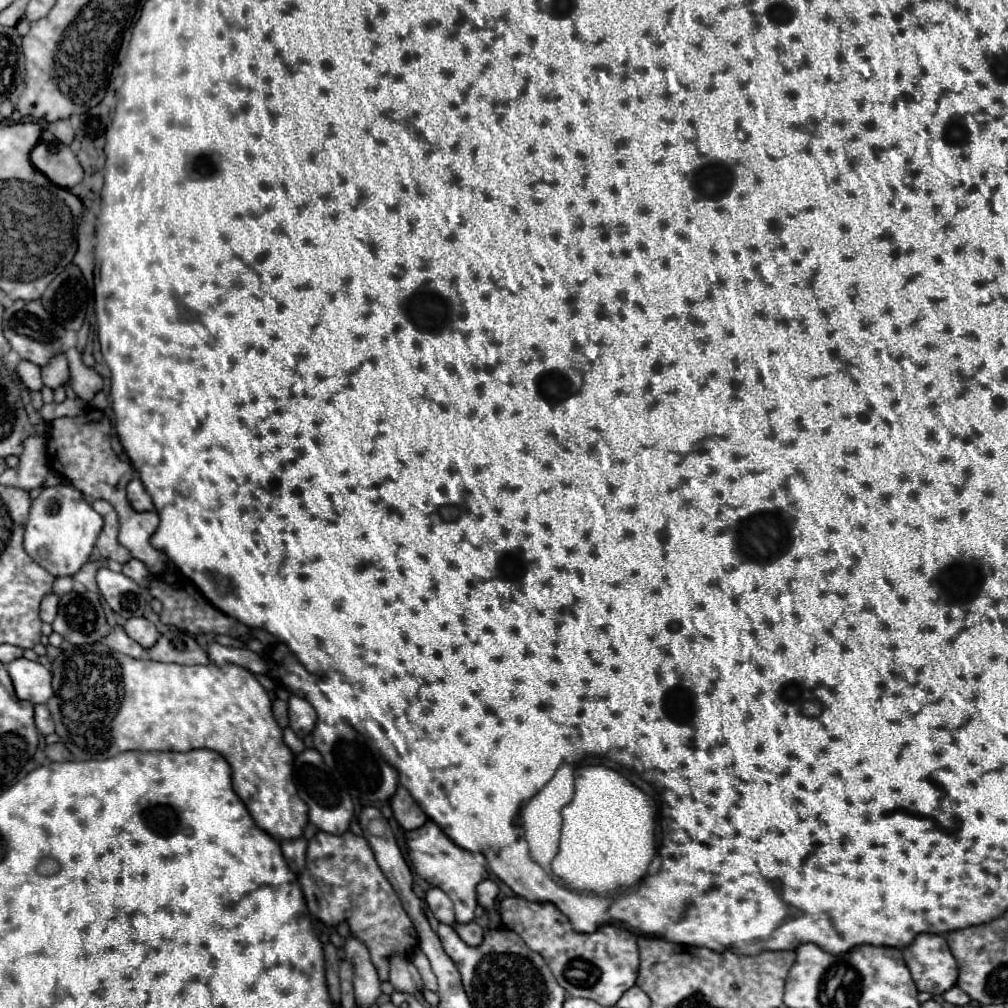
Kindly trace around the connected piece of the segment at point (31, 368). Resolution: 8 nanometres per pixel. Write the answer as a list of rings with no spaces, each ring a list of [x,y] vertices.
[[[21,361],[15,369],[19,381],[29,389],[29,391],[41,391],[43,381],[41,381],[41,369],[29,361]]]

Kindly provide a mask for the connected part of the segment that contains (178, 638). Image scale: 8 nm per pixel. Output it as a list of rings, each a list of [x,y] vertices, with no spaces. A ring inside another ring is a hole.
[[[167,631],[159,637],[155,647],[151,647],[149,657],[153,661],[163,663],[179,663],[179,665],[207,665],[209,655],[199,647],[199,643],[181,631]]]

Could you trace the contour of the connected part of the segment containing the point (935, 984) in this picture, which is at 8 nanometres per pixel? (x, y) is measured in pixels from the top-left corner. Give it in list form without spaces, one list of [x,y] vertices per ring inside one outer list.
[[[921,933],[903,949],[903,959],[919,991],[941,995],[957,981],[957,963],[941,935]]]

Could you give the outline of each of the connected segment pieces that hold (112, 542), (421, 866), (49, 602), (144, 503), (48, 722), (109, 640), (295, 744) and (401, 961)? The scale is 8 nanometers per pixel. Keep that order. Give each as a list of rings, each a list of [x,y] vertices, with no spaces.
[[[95,501],[93,503],[93,509],[99,513],[99,515],[103,515],[103,519],[105,519],[105,525],[103,525],[103,531],[101,531],[101,535],[99,535],[99,539],[97,539],[97,551],[105,557],[105,559],[113,559],[113,561],[117,561],[117,563],[127,563],[129,559],[131,559],[131,553],[123,547],[123,545],[119,545],[119,541],[117,541],[117,533],[119,533],[119,521],[117,521],[117,513],[115,513],[115,509],[111,507],[111,503],[107,503],[107,501]]]
[[[427,821],[421,829],[407,831],[409,857],[417,874],[433,887],[440,887],[453,901],[457,923],[471,923],[475,918],[478,906],[476,886],[479,881],[487,879],[487,869],[481,865],[473,853],[455,845],[433,821]]]
[[[55,593],[45,595],[41,601],[41,621],[51,623],[57,617],[57,605],[59,605],[59,595]]]
[[[133,479],[127,485],[127,499],[135,511],[153,511],[153,501],[139,479]]]
[[[47,705],[35,707],[35,725],[37,725],[39,733],[43,733],[43,735],[51,735],[55,731],[55,725],[53,725],[53,719],[51,719]]]
[[[121,627],[113,629],[113,631],[105,637],[105,643],[107,643],[109,649],[119,651],[119,653],[123,653],[123,655],[127,655],[127,657],[133,657],[133,659],[145,659],[145,657],[147,657],[145,649],[143,649],[139,643],[135,643],[131,637],[127,637],[127,633],[125,633]]]
[[[287,727],[285,731],[283,731],[283,737],[285,737],[285,743],[287,743],[287,747],[293,751],[293,753],[301,753],[301,751],[305,751],[305,743]]]
[[[391,955],[389,981],[399,991],[409,991],[409,993],[423,991],[423,981],[417,967],[413,965],[411,959],[401,957],[401,955]]]

